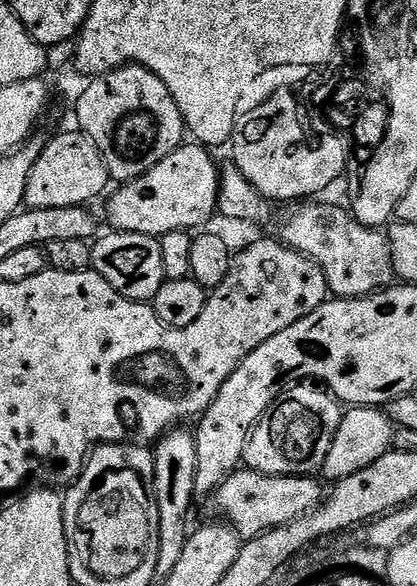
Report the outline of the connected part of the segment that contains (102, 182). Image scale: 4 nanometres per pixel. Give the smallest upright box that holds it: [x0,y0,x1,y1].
[24,129,109,209]

